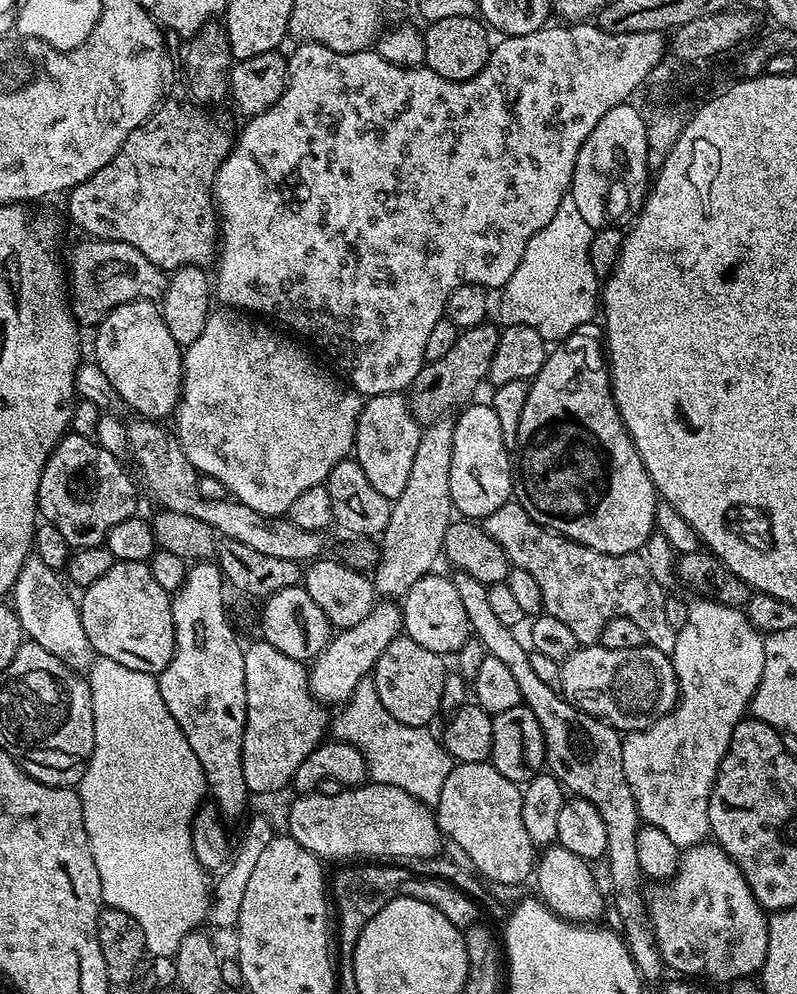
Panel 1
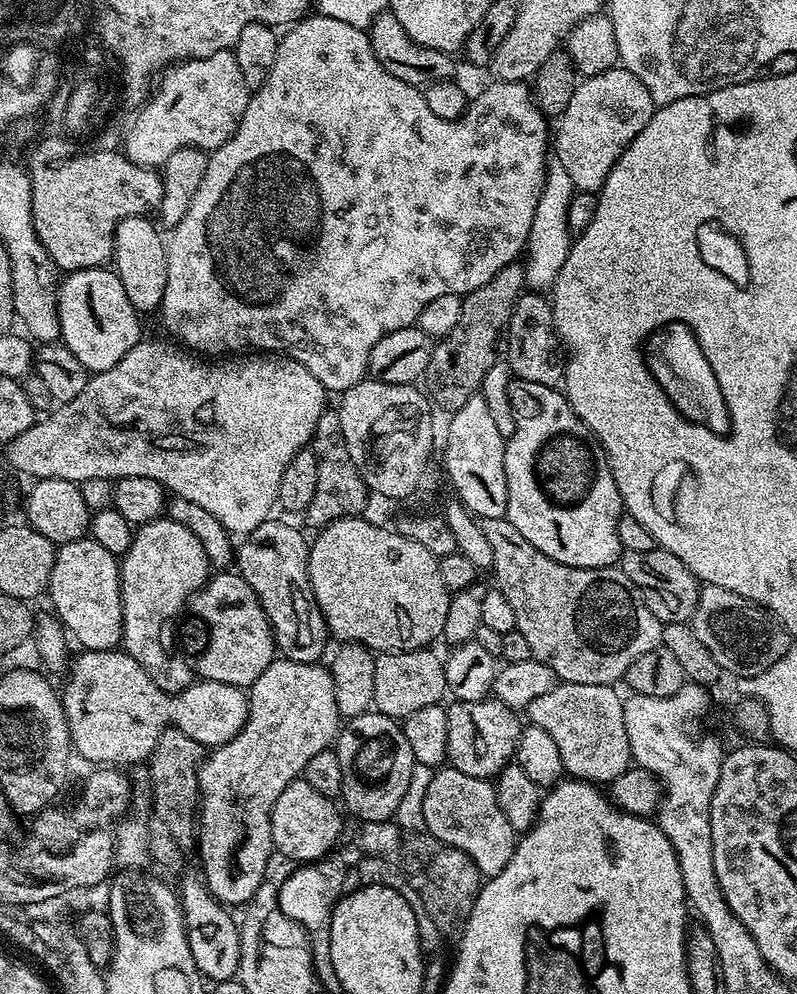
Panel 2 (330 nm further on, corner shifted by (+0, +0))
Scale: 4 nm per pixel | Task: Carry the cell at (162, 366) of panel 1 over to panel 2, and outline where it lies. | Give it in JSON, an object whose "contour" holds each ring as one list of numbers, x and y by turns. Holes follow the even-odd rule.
{"contour":[[107,267,67,273,59,281,57,312,62,344,92,374,110,370,142,340,141,317,136,308,130,306,130,298,126,298,126,290,122,290,115,271]]}

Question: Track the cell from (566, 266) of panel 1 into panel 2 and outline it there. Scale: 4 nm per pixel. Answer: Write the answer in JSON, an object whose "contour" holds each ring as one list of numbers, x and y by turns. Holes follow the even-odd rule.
{"contour":[[549,159,544,173,542,194,538,198,538,210,534,210,534,222,530,222,526,259,523,261,524,283,529,289,551,289,558,278,558,270,562,270,562,265,566,263,566,254,571,250,574,239,568,230,566,210,577,191,574,182,570,182,570,174,566,174,566,166,562,166,558,159]]}

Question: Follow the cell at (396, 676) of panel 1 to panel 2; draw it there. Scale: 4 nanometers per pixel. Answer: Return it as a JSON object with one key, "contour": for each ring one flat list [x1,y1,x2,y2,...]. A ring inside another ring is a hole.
{"contour":[[432,650,381,652,376,656,372,702,375,711,386,714,397,722,403,721,405,716,414,714,414,710,441,703,447,691,444,660,436,657]]}

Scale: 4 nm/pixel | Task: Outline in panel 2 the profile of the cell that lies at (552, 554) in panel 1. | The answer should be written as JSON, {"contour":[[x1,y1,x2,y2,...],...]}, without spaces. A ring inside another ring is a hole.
{"contour":[[481,516,478,526,484,537,490,541,490,550,494,550,490,572,491,575,496,575,495,587,506,594,506,599,514,609,516,631,522,634,522,638,526,638,532,651,532,659,550,666,557,681,586,686,615,685,623,681,634,658,642,658,642,654,661,647,664,625,652,613,650,606,646,606,642,594,634,586,634,582,626,578,620,567,575,568,562,562,554,562,554,558,542,554,542,550,530,546,530,542,526,542,526,538,518,534,518,530,507,518]]}

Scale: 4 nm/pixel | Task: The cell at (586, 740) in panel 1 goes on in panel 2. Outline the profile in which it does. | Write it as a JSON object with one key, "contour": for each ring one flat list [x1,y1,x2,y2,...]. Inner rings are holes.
{"contour":[[560,682,550,694,534,698,526,709,527,719,554,738,558,754,562,754,564,771,571,779,607,786,633,763,630,738,626,738,624,700,616,690,610,684,586,686]]}

